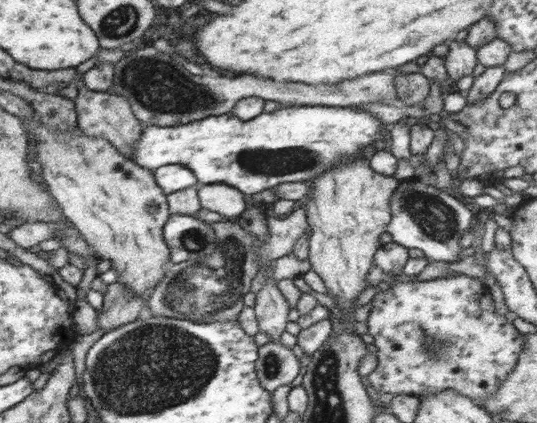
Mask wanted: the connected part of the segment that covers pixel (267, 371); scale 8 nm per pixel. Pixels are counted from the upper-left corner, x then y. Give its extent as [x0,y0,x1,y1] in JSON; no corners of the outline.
[256,342,300,391]

